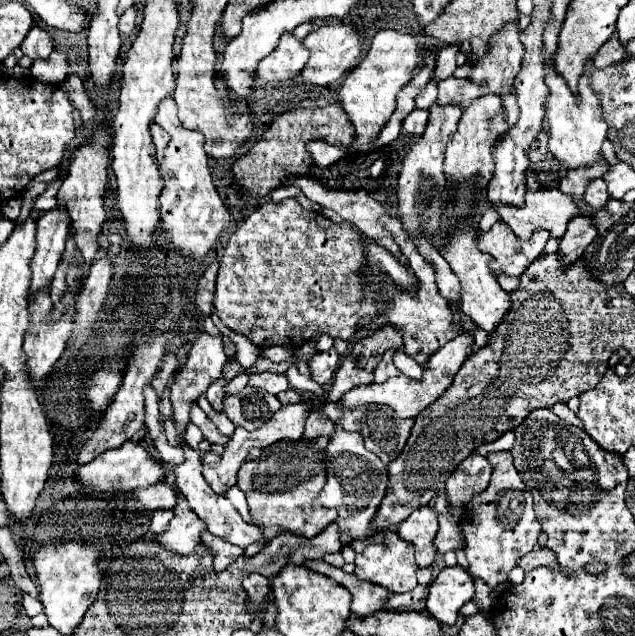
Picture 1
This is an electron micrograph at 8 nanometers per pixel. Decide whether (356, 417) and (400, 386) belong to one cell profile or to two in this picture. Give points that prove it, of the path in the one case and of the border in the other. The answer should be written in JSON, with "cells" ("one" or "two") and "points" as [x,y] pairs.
{"cells":"two","points":[[338,403],[340,406],[352,408],[367,405],[388,405],[389,407],[392,407],[397,412],[397,415],[400,415],[402,418],[415,419]]}

